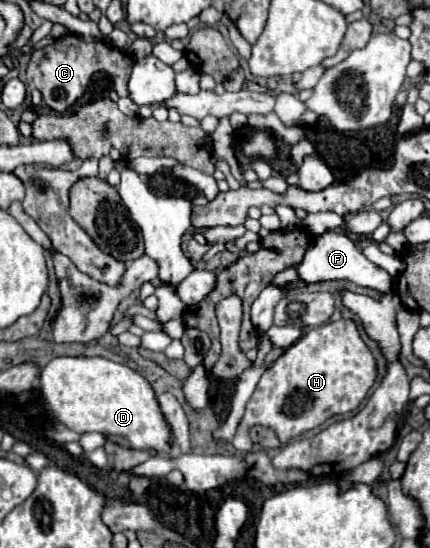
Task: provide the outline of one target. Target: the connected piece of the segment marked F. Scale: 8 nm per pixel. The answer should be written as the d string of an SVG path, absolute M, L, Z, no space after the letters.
M323 233L319 239L315 239L309 245L301 263L297 265L297 277L307 285L323 283L323 281L351 281L351 283L361 285L361 287L371 287L379 293L391 293L393 291L393 277L385 269L373 265L361 253L361 249L349 241L349 237L337 235L337 233Z

